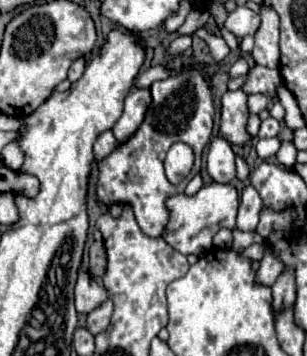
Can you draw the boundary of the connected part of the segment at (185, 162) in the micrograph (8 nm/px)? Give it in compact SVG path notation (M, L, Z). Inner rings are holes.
M174 143L168 150L164 160L164 169L167 179L176 185L180 183L192 169L194 153L186 143Z

